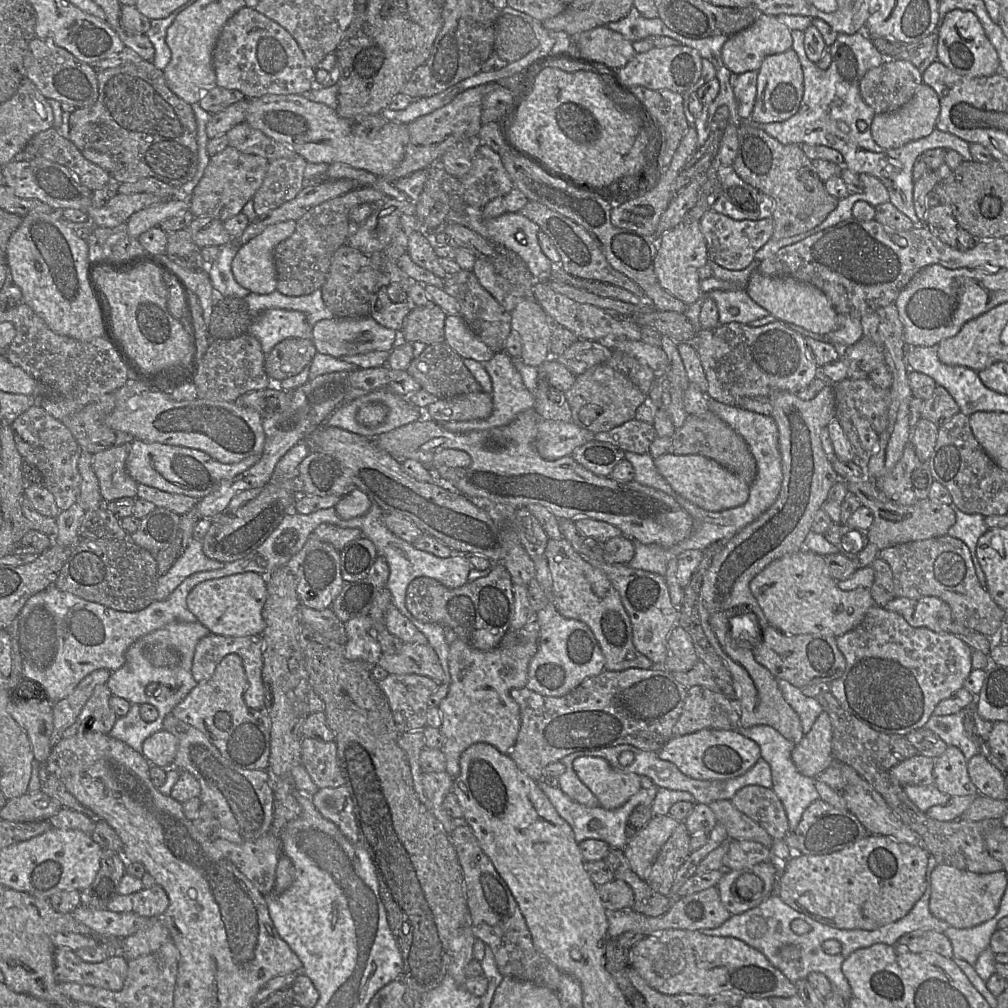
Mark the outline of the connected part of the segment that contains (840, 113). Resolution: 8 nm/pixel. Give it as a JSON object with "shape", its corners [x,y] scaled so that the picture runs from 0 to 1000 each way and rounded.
{"shape":[[[785,30],[786,50],[794,61],[798,93],[792,111],[777,121],[750,122],[745,117],[736,118],[735,122],[749,124],[771,138],[776,143],[810,143],[832,150],[837,157],[837,165],[854,173],[859,172],[871,177],[882,191],[882,200],[899,213],[908,224],[913,223],[906,201],[907,179],[905,168],[908,159],[916,151],[936,147],[947,149],[955,159],[964,160],[961,142],[953,137],[927,128],[922,134],[901,141],[891,147],[873,146],[865,137],[863,125],[869,112],[855,98],[852,83],[856,75],[864,67],[872,65],[878,58],[867,46],[860,32],[850,32],[845,35],[831,34],[828,42],[822,47],[825,61],[819,69],[815,69],[805,62],[798,49],[798,32]]]}

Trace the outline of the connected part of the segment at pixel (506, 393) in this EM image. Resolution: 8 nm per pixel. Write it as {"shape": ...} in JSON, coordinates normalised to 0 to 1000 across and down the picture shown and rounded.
{"shape":[[[496,347],[489,349],[488,354],[480,360],[488,380],[489,407],[485,414],[477,417],[452,418],[452,419],[435,419],[441,426],[451,430],[462,430],[472,427],[482,427],[490,424],[500,423],[511,417],[517,410],[530,406],[530,390],[533,386],[535,377],[535,365],[520,361],[516,355],[508,355],[502,348]]]}

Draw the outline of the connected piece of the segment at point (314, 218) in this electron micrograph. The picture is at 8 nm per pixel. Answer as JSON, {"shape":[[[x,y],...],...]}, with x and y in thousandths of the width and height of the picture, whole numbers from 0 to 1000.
{"shape":[[[359,185],[341,193],[327,197],[308,207],[294,219],[292,231],[277,241],[272,248],[275,286],[284,294],[302,294],[317,287],[326,270],[333,248],[344,241],[349,228],[346,209],[357,202],[376,201],[382,193],[368,185]]]}

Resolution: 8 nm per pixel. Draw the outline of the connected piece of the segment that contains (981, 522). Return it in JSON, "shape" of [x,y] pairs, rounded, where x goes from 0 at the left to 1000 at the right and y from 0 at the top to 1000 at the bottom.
{"shape":[[[947,499],[942,502],[948,510],[948,519],[941,525],[940,531],[952,535],[960,542],[971,577],[979,585],[979,575],[968,550],[971,534],[982,525],[977,519],[977,512],[958,510]]]}

